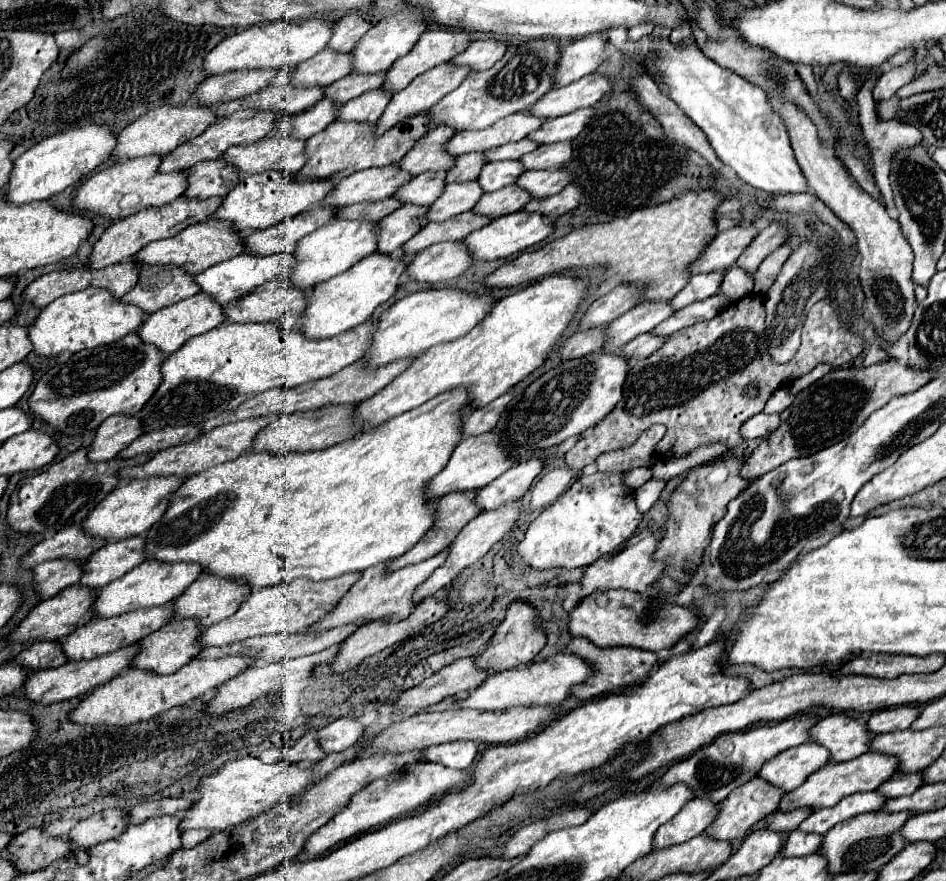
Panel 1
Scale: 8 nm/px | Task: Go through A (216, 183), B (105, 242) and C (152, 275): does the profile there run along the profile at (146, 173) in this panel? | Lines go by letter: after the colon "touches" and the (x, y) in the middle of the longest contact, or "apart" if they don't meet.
A: touches (186, 182)
B: touches (145, 208)
C: apart

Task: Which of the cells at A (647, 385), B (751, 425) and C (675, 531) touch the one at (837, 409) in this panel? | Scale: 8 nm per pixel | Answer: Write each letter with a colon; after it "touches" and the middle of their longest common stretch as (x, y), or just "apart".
A: touches (839, 368)
B: touches (776, 427)
C: touches (739, 472)

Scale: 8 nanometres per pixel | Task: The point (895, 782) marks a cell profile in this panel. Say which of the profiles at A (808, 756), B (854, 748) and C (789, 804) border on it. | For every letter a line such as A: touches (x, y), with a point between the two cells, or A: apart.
A: apart
B: apart
C: touches (885, 780)

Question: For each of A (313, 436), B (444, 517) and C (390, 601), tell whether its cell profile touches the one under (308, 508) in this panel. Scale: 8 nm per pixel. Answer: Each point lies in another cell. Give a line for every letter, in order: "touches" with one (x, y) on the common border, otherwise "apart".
A: touches (298, 451)
B: touches (420, 537)
C: touches (374, 566)

